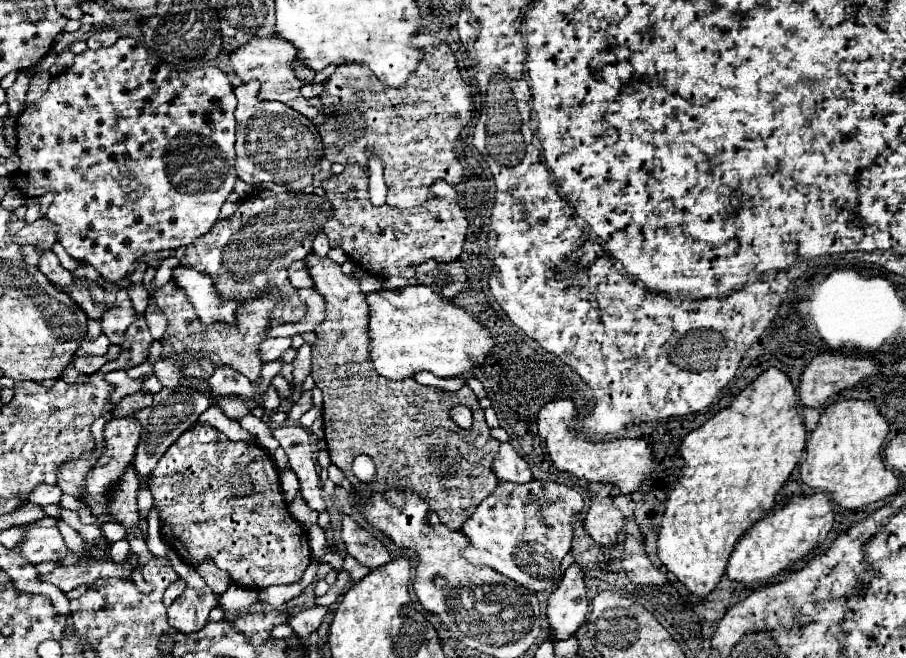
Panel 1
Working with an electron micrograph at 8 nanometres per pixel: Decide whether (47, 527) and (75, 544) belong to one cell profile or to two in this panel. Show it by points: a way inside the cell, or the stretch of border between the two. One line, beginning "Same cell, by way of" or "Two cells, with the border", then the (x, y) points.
Two cells, with the border (58, 519), (58, 528), (70, 552)

